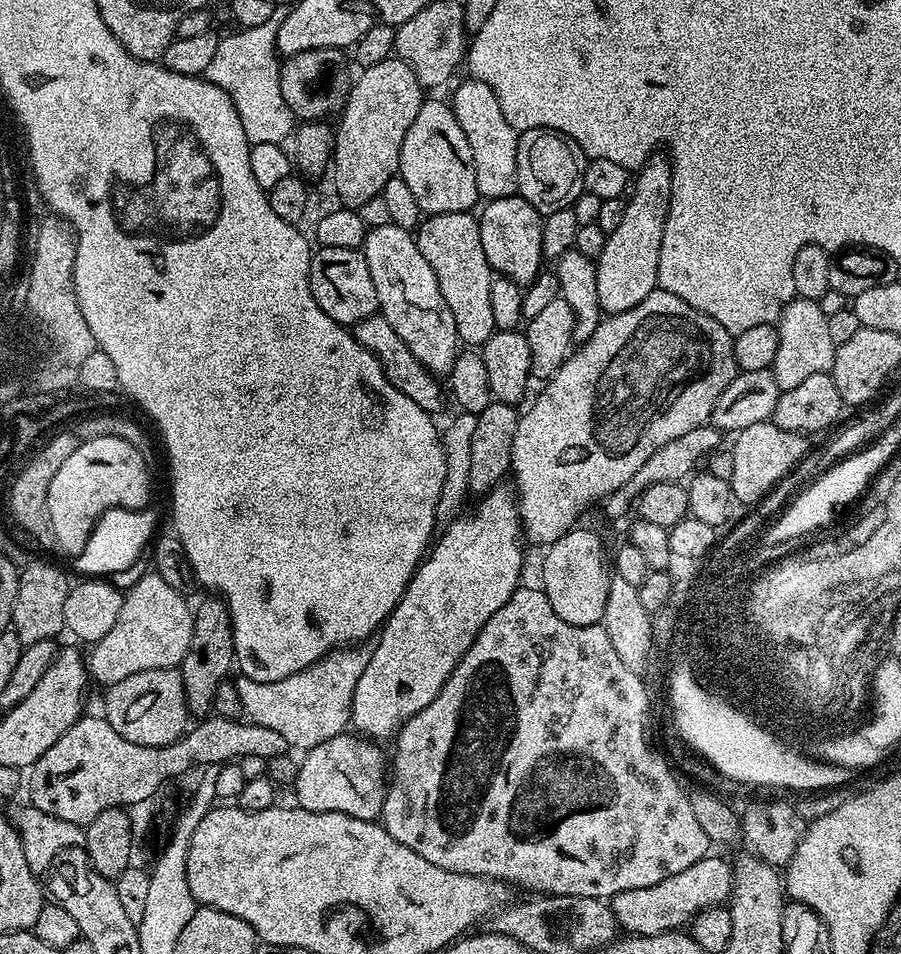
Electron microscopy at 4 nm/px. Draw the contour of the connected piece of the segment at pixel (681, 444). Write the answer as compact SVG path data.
M709 422L702 426L694 426L694 430L690 430L687 434L681 434L678 438L673 438L671 442L666 442L666 446L661 446L655 454L650 454L650 459L634 473L634 478L630 478L630 482L618 486L618 490L614 490L609 496L604 497L602 506L605 506L605 514L610 519L616 520L619 516L626 515L631 508L633 511L641 494L658 482L678 484L687 481L708 456L721 447L720 439L722 439L720 429Z

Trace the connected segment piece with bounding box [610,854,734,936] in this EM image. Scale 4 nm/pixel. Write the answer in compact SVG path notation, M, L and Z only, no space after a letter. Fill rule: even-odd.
M709 854L703 856L698 862L694 862L694 866L686 866L686 870L678 870L678 874L670 874L670 878L662 878L654 882L654 886L642 886L638 890L622 890L617 896L611 897L612 913L617 925L625 933L634 936L653 936L663 932L674 932L691 925L692 919L700 912L723 905L731 897L733 879L733 865L729 861L727 864L720 856Z

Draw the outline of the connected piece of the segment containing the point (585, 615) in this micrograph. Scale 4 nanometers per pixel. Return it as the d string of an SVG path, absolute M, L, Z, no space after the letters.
M577 526L562 538L547 545L544 556L544 584L542 591L550 598L554 614L574 626L599 624L604 619L610 564L604 561L604 548L600 540L584 526Z

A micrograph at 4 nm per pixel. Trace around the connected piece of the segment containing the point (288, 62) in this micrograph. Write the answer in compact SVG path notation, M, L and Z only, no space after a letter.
M318 48L283 57L280 66L282 98L286 98L286 106L290 106L293 117L304 122L324 122L344 111L354 79L353 73L348 73L348 60L344 56L347 55L339 48Z

